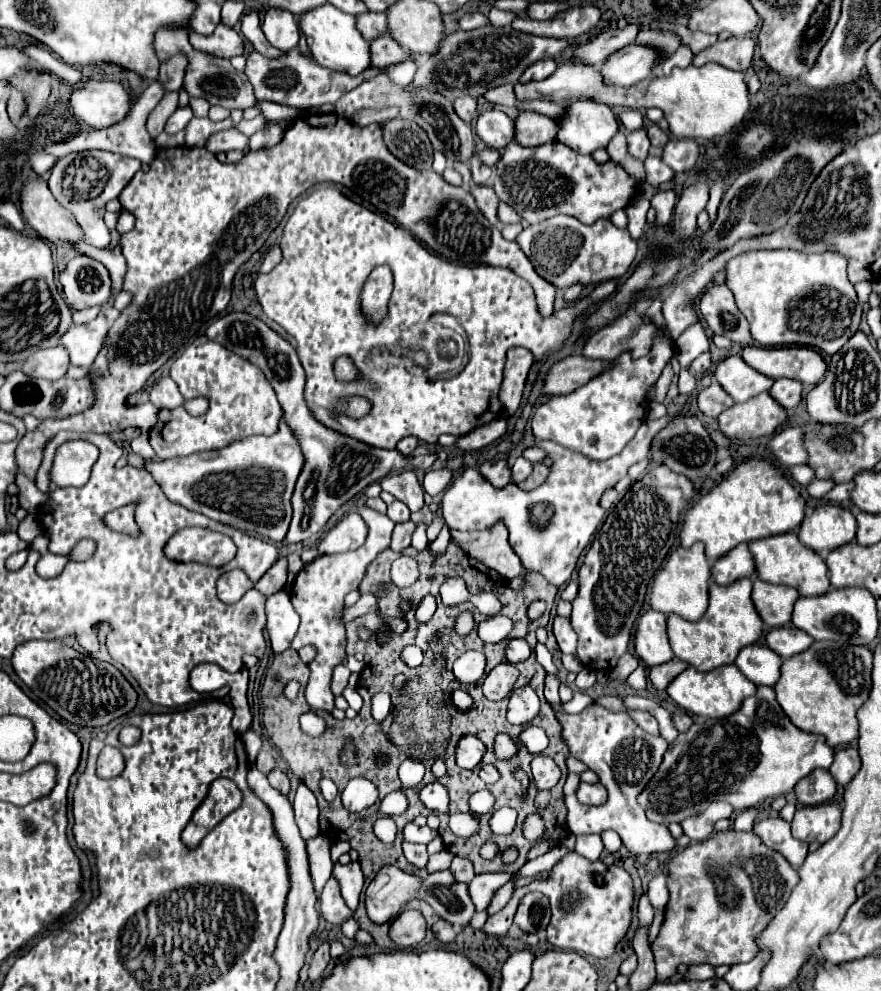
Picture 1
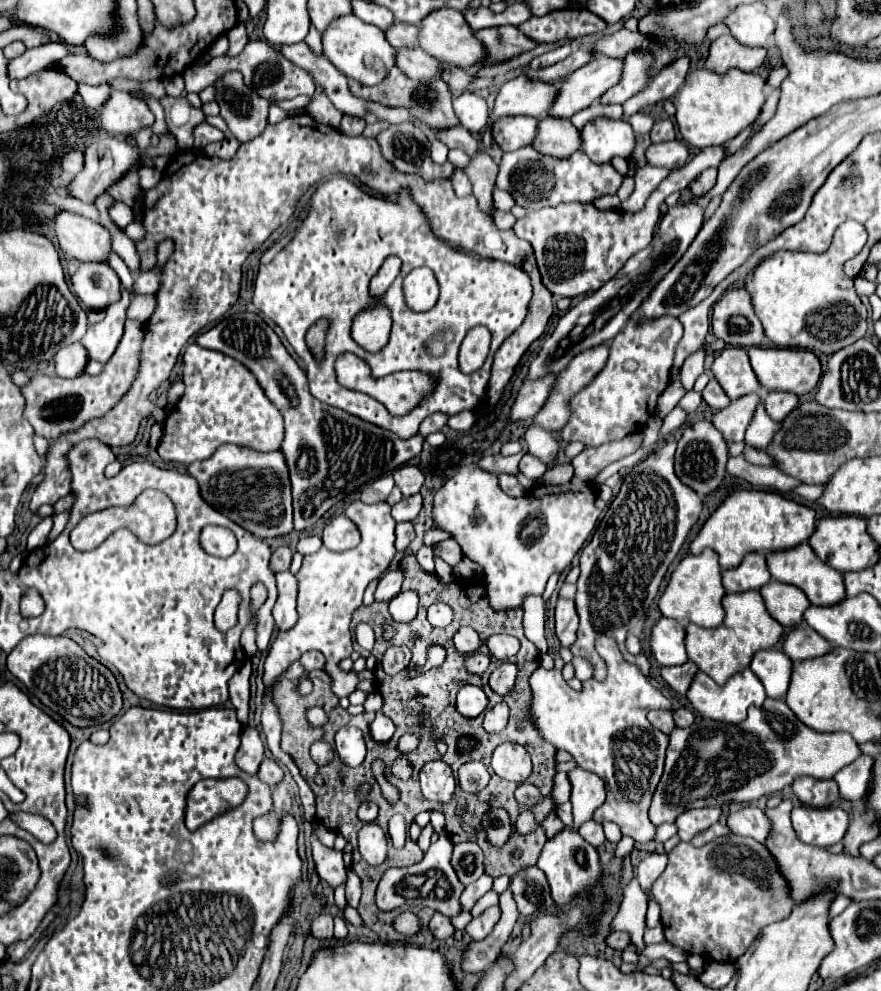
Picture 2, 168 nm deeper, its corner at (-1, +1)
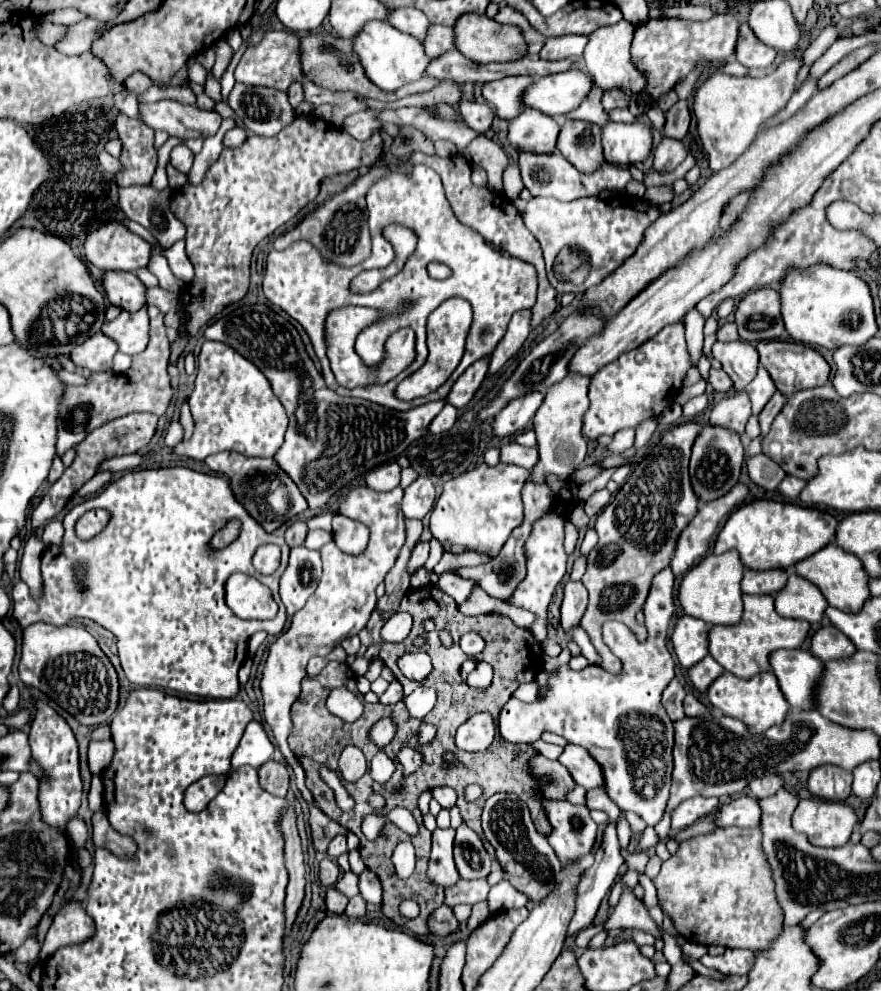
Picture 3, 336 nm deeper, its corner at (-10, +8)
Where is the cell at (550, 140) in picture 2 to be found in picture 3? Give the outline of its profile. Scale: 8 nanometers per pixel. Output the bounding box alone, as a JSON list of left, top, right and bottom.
[556,119,604,171]

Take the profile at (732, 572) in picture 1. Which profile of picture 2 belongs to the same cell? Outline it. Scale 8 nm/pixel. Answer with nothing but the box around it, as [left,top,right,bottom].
[723,554,771,594]

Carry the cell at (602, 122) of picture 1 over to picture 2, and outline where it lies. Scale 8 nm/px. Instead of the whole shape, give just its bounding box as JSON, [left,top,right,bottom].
[581,118,637,164]

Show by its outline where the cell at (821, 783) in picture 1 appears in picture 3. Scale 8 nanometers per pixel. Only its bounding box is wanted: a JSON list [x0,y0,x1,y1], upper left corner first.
[806,767,840,801]

